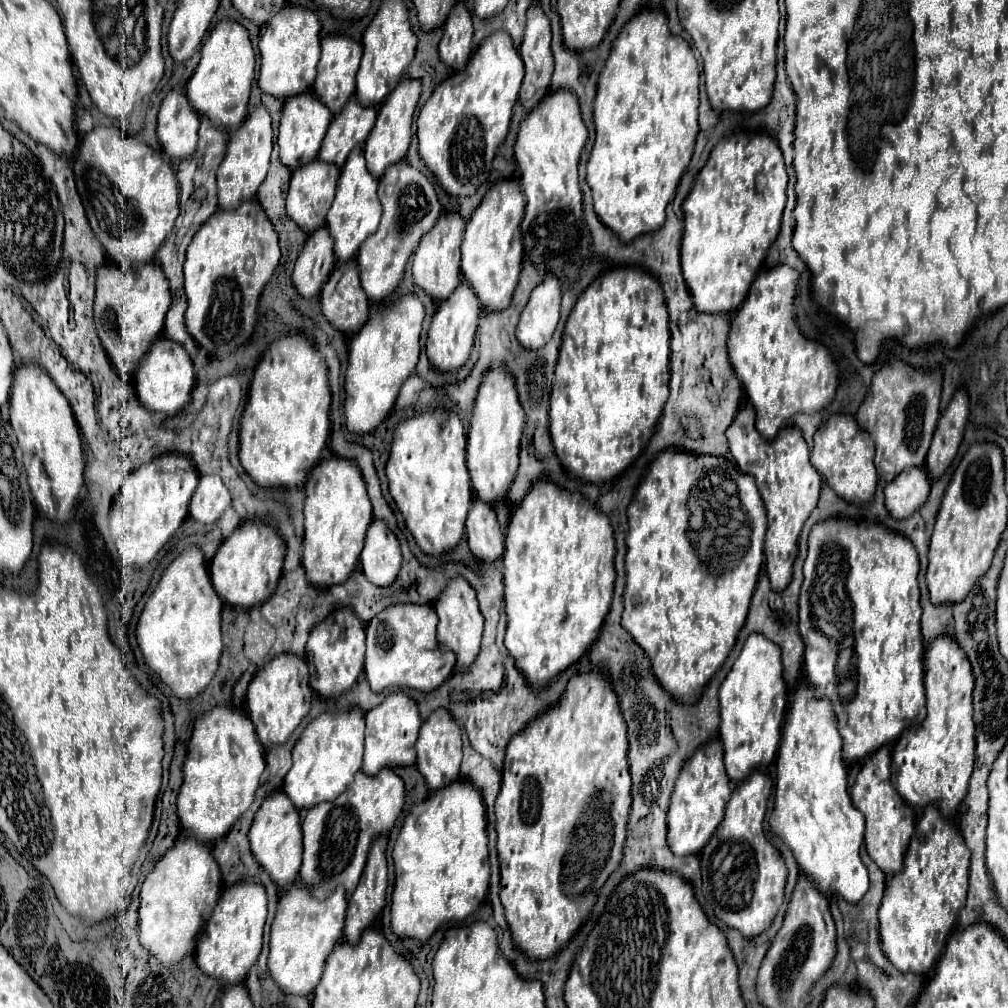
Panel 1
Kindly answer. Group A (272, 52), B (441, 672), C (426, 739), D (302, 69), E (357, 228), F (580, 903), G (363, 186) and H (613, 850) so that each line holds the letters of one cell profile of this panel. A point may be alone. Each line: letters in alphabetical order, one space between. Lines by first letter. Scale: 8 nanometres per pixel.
A D
B
C
E G
F H

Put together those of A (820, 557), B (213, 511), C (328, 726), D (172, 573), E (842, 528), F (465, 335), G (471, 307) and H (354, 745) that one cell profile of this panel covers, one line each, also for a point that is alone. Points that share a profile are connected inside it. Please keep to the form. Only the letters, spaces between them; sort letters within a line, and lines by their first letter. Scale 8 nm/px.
A E
B
C H
D
F G

